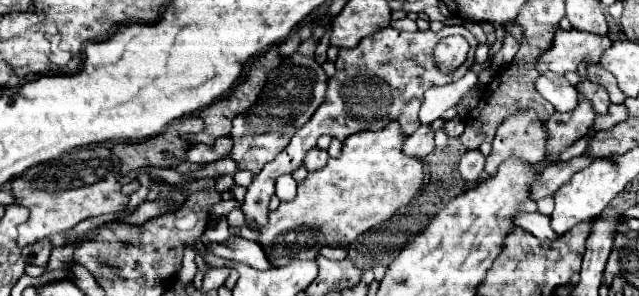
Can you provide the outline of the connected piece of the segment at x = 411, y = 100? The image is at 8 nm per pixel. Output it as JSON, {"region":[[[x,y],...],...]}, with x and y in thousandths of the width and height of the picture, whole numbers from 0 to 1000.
{"region":[[[696,84],[685,111],[676,111],[673,98],[632,111],[632,105],[604,91],[604,98],[595,98],[592,111],[570,125],[570,139],[563,139],[563,152],[554,166],[532,166],[526,199],[526,247],[513,274],[507,348],[498,361],[488,402],[460,449],[451,497],[429,544],[413,557],[413,571],[391,618],[382,693],[379,693],[385,753],[391,767],[416,753],[419,679],[429,659],[432,598],[444,584],[460,584],[460,571],[473,557],[479,510],[495,490],[495,470],[501,456],[516,456],[516,463],[526,463],[529,476],[538,476],[551,449],[560,449],[570,436],[579,436],[579,443],[601,436],[601,422],[607,422],[610,409],[623,409],[629,429],[629,449],[645,456],[657,429],[654,368],[660,355],[664,307],[679,287],[714,274],[729,247],[723,220],[710,253],[692,253],[679,220],[676,172],[689,132],[714,115],[726,125],[726,88],[709,88],[710,101],[707,88]]]}

